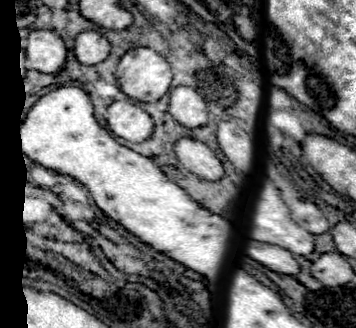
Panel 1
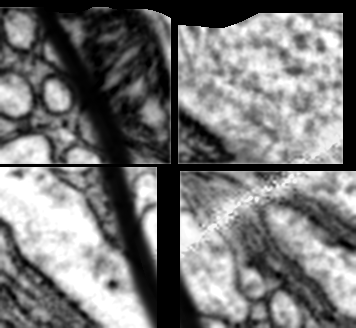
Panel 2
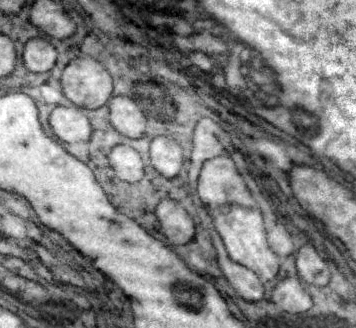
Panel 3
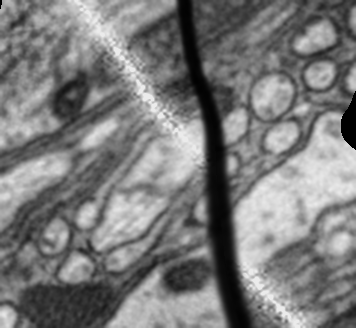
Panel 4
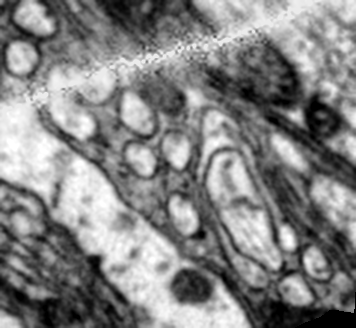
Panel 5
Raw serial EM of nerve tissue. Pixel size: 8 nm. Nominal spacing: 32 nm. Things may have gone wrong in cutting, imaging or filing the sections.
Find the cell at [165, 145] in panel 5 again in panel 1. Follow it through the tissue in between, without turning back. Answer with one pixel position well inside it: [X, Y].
[240, 150]

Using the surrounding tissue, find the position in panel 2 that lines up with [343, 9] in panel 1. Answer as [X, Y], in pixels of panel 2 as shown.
[285, 106]

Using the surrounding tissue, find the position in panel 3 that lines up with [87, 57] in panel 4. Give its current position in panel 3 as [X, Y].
[297, 91]

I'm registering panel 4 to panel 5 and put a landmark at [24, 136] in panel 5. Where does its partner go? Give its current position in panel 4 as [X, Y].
[325, 156]

